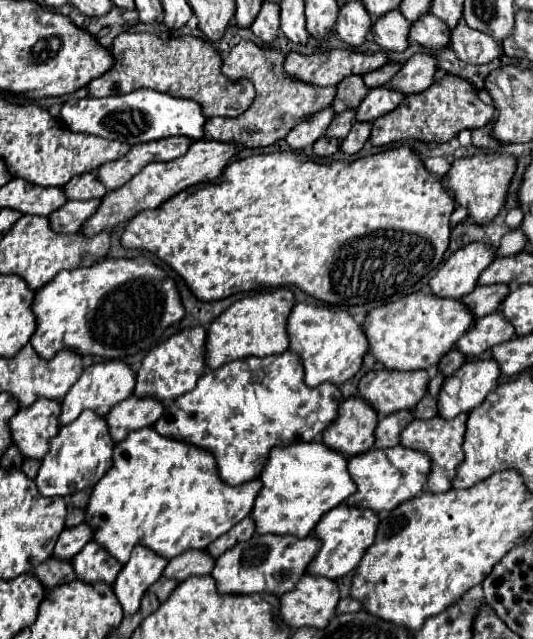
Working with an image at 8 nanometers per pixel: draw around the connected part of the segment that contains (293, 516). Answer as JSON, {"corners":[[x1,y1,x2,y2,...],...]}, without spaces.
{"corners":[[298,443,286,447,274,447,266,467,262,467,262,491,254,501,250,517,254,519,256,533,266,535,294,535,306,537,324,513,346,501,356,485,348,475,348,459,342,453,328,449,322,443]]}

